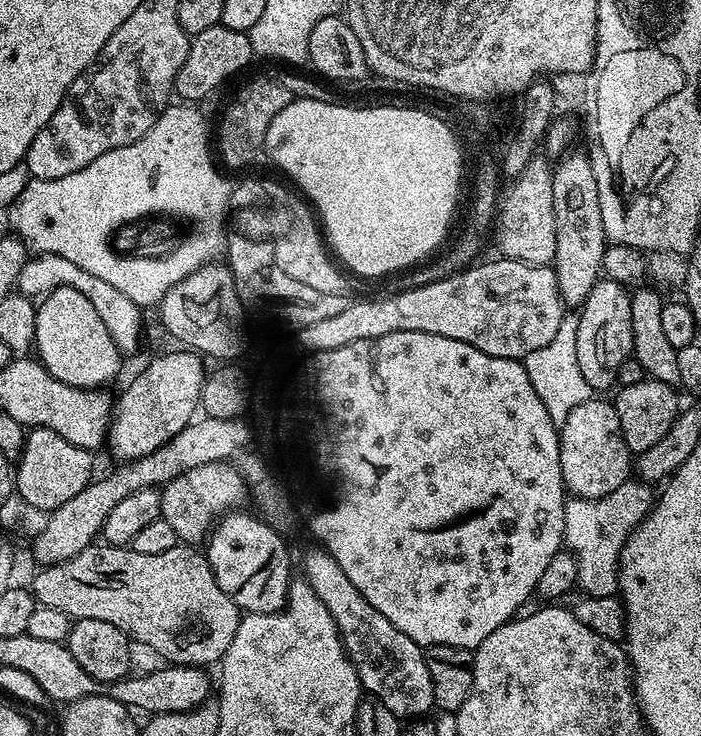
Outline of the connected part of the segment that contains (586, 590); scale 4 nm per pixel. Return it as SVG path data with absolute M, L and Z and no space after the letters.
M629 482L620 489L618 498L565 499L563 547L576 557L576 588L582 590L584 596L593 596L601 600L617 595L620 551L628 541L628 535L651 512L654 503L654 492L651 490L653 489L647 483Z

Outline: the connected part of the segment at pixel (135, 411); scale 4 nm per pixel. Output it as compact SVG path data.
M191 350L179 351L180 352L166 352L162 356L154 357L153 360L125 386L124 393L121 394L120 400L118 396L118 399L115 401L112 422L108 425L106 448L112 451L112 456L116 459L116 462L137 460L146 454L150 454L154 450L158 450L160 446L166 442L170 442L170 438L174 438L174 434L178 434L178 430L182 430L187 424L191 424L197 415L198 409L200 408L202 386L204 385L206 375L206 367L204 368L203 364L205 361Z

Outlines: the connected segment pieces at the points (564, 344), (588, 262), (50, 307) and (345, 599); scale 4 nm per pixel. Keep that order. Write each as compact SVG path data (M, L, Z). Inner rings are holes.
M565 315L562 326L558 326L558 334L554 334L554 342L534 350L534 354L526 354L522 361L526 374L530 378L530 386L542 398L542 406L546 406L546 414L556 425L562 425L570 418L570 410L574 406L582 406L582 402L593 399L594 390L582 378L582 370L578 367L578 322L576 316Z
M568 150L555 161L552 173L556 231L554 271L560 296L572 310L583 305L596 281L601 279L604 267L604 249L609 239L602 226L602 206L598 206L600 183L584 152Z
M56 286L47 296L39 301L36 309L36 342L34 345L35 355L40 361L40 365L54 377L58 382L66 382L66 386L74 386L75 388L94 388L97 390L103 389L104 384L108 384L120 372L120 360L122 360L122 353L118 350L118 346L114 346L114 338L110 338L110 330L106 330L106 325L102 323L102 317L99 316L98 310L94 310L94 305L90 303L90 298L86 298L84 292L74 290L70 286Z
M315 551L304 556L303 579L307 580L315 596L321 598L323 605L334 618L348 659L359 676L361 687L401 720L427 715L427 711L434 706L433 680L426 668L423 647L398 630L362 597L354 582L346 578L342 566L334 562L329 552Z

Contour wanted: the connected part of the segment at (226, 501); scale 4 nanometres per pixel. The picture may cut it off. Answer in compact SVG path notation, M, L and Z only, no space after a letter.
M228 462L207 464L186 470L186 474L163 485L160 492L160 515L166 522L170 522L170 526L174 526L174 534L181 541L203 541L221 516L243 509L244 499L247 501L249 496L250 486L241 476L239 467Z

